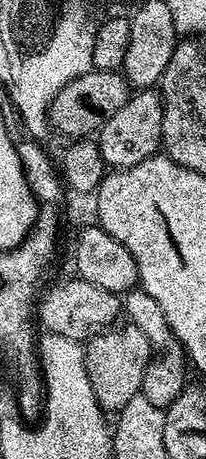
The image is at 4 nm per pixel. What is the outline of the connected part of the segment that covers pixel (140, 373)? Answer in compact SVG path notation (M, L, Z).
M115 324L92 334L86 339L83 351L93 396L107 412L119 412L133 396L140 393L147 367L153 358L153 349L144 332L130 324L119 325Z

